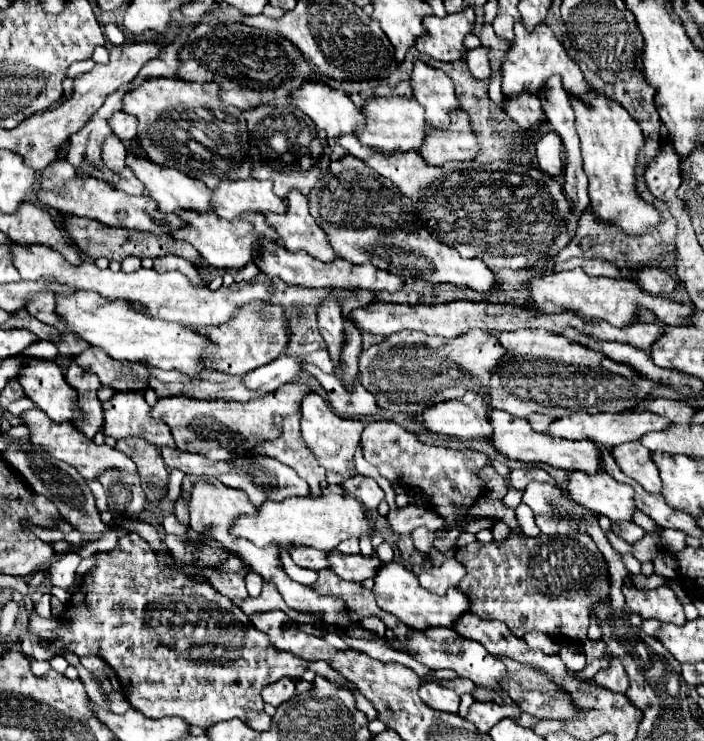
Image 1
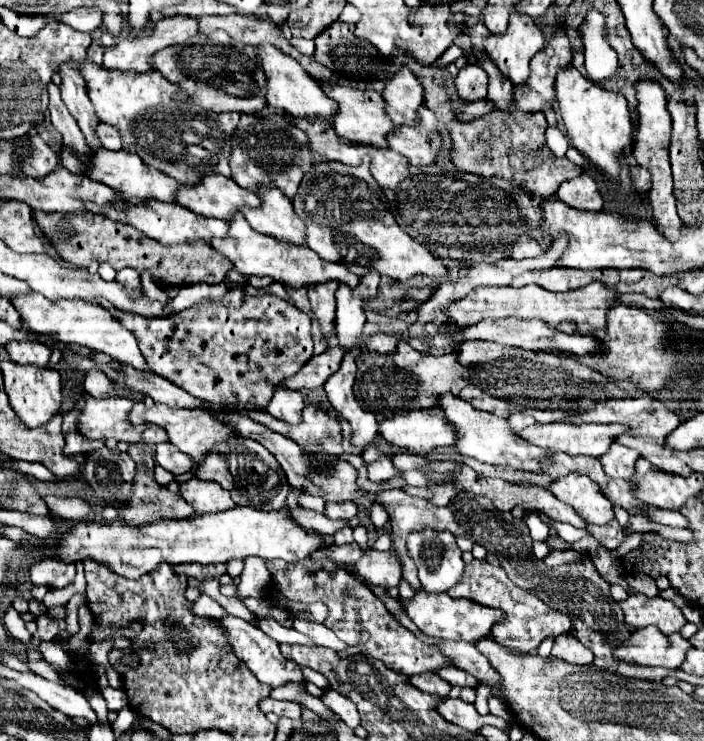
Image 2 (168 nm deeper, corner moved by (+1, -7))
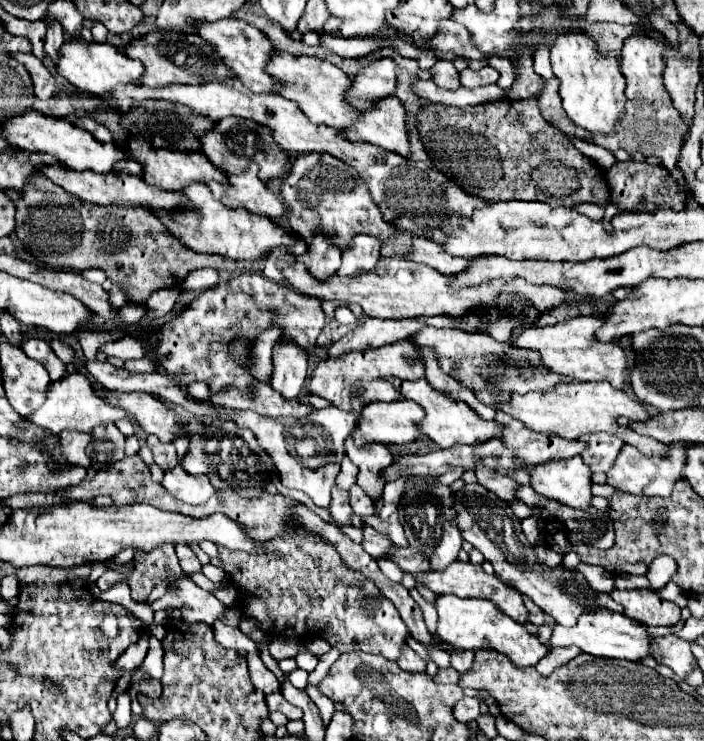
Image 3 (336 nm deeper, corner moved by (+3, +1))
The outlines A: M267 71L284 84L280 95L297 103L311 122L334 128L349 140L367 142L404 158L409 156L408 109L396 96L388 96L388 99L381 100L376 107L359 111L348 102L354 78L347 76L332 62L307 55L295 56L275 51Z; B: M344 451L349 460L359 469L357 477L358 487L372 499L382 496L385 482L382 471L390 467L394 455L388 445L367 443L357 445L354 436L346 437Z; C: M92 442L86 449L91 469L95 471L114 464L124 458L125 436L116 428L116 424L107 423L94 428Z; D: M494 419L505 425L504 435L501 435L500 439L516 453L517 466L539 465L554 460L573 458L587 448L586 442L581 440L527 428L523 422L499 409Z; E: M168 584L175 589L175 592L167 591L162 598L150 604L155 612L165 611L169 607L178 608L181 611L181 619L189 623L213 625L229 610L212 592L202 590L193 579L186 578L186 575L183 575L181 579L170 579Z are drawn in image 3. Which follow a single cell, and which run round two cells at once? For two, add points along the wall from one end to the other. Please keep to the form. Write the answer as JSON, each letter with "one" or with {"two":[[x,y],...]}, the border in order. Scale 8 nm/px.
{"A":{"two":[[360,111],[358,120],[352,126],[339,131]]},"B":"one","C":"one","D":"one","E":"one"}

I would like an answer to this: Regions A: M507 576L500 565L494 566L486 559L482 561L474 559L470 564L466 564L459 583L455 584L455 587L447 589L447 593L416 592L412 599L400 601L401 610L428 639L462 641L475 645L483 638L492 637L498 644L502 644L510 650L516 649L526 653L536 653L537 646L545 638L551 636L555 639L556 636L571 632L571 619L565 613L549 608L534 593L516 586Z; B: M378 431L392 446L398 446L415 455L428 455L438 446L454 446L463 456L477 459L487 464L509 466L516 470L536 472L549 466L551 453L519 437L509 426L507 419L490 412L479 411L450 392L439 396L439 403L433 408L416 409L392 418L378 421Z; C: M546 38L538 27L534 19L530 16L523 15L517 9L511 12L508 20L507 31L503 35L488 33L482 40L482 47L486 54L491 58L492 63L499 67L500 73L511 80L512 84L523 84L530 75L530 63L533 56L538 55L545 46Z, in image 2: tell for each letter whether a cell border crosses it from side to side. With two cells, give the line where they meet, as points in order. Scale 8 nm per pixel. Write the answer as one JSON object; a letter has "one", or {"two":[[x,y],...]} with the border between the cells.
{"A":{"two":[[446,594],[498,608],[504,616],[491,629],[491,636]]},"B":{"two":[[435,407],[442,411],[442,415],[452,426],[455,444]]},"C":"one"}

